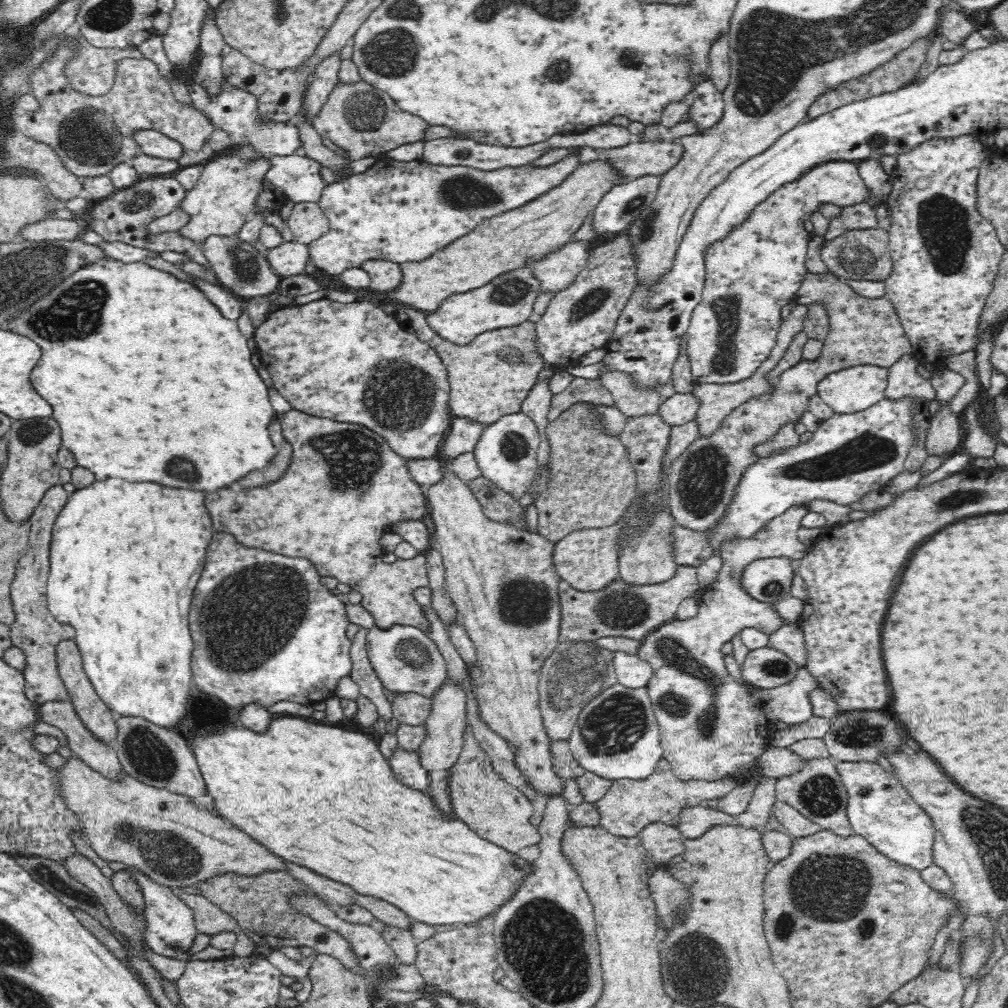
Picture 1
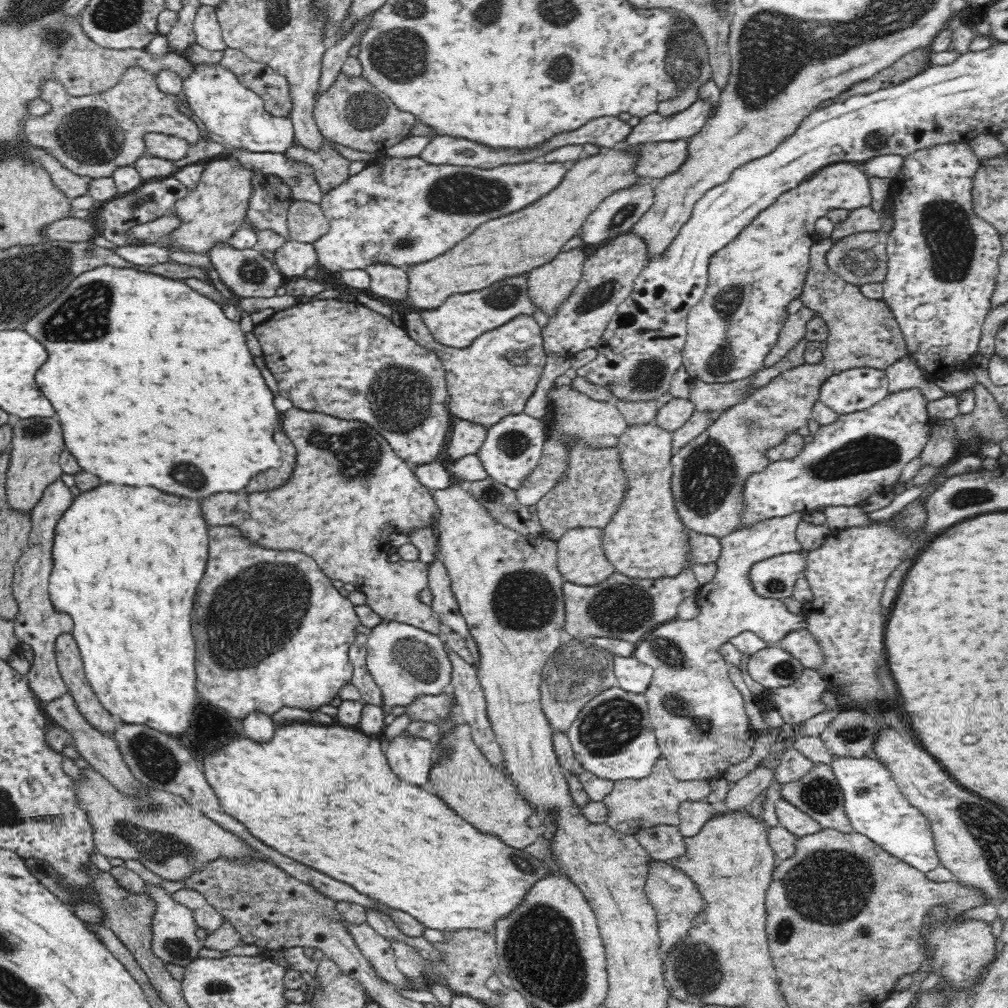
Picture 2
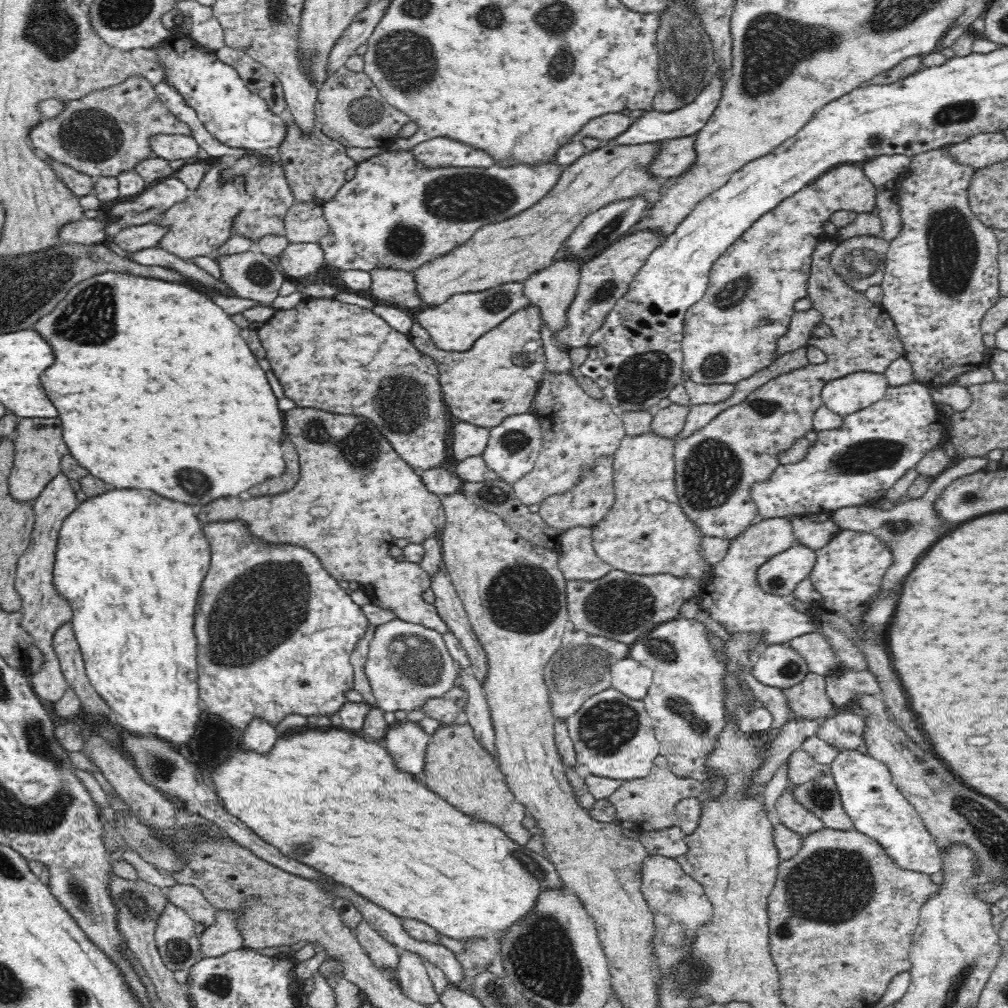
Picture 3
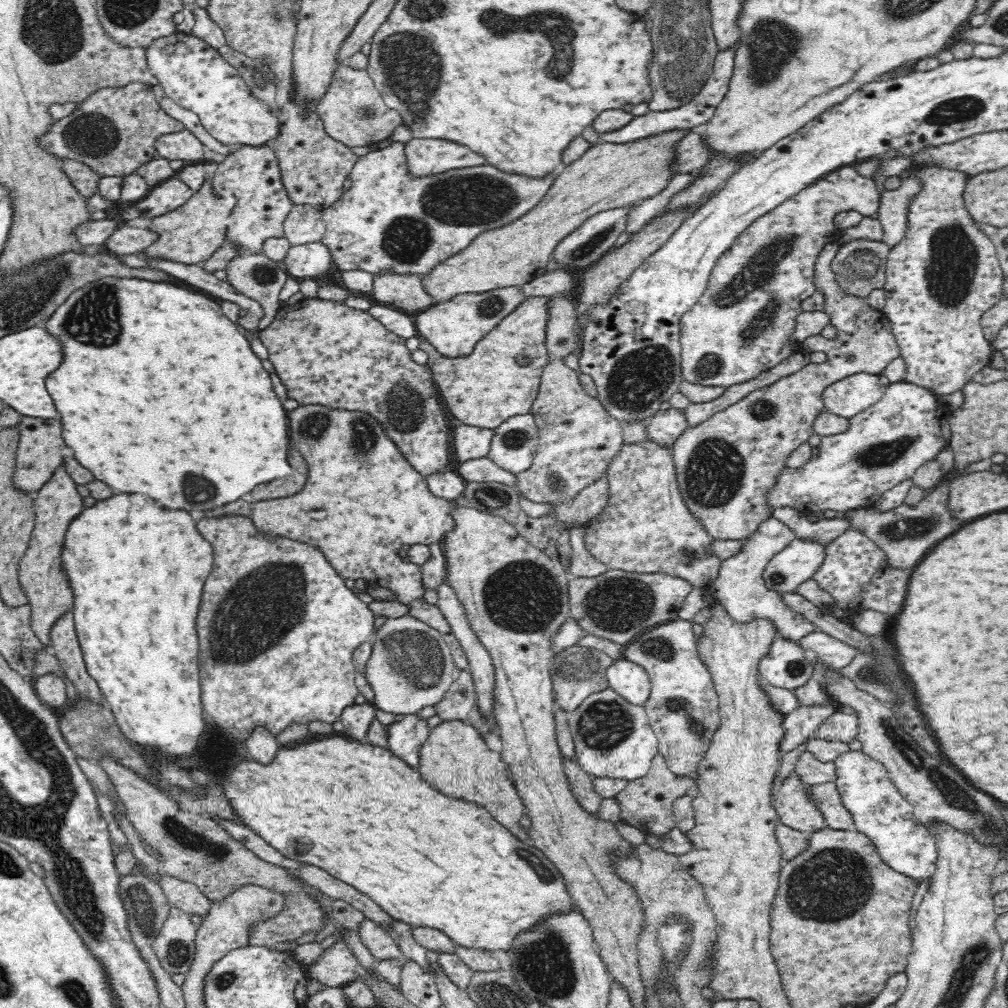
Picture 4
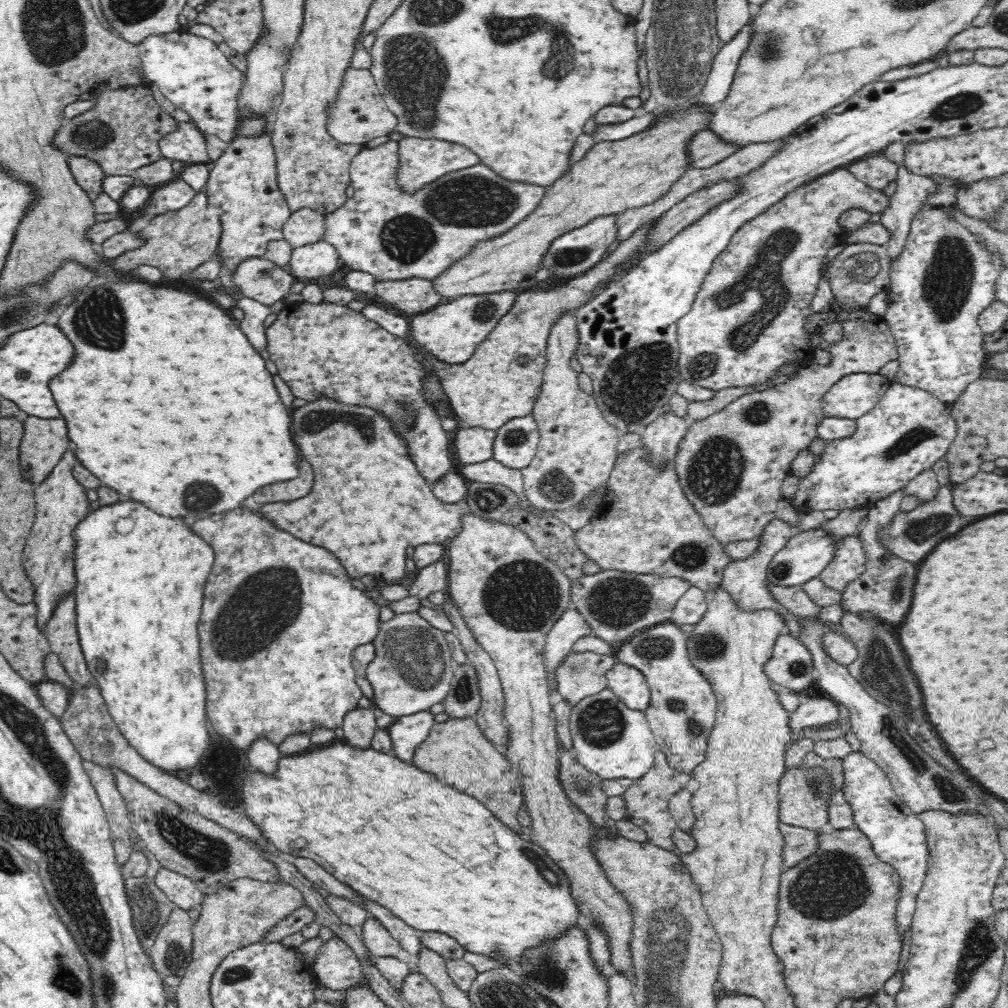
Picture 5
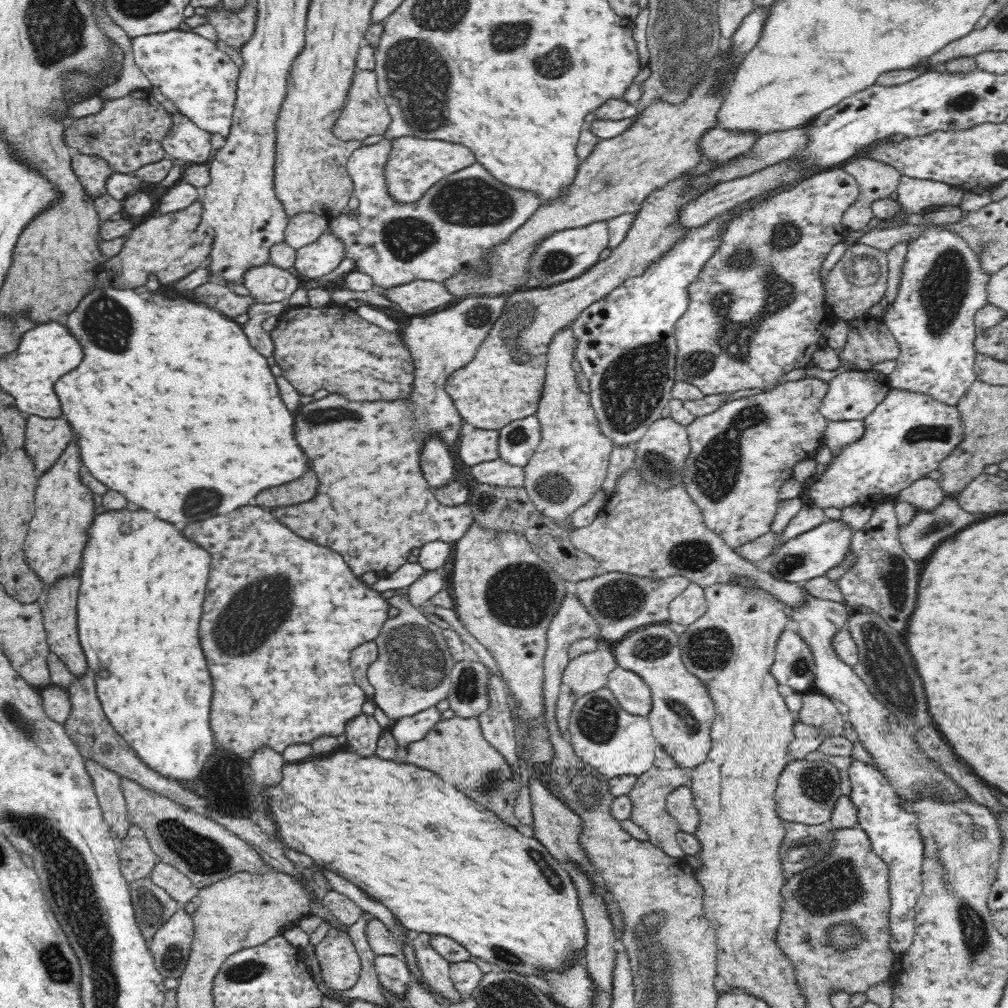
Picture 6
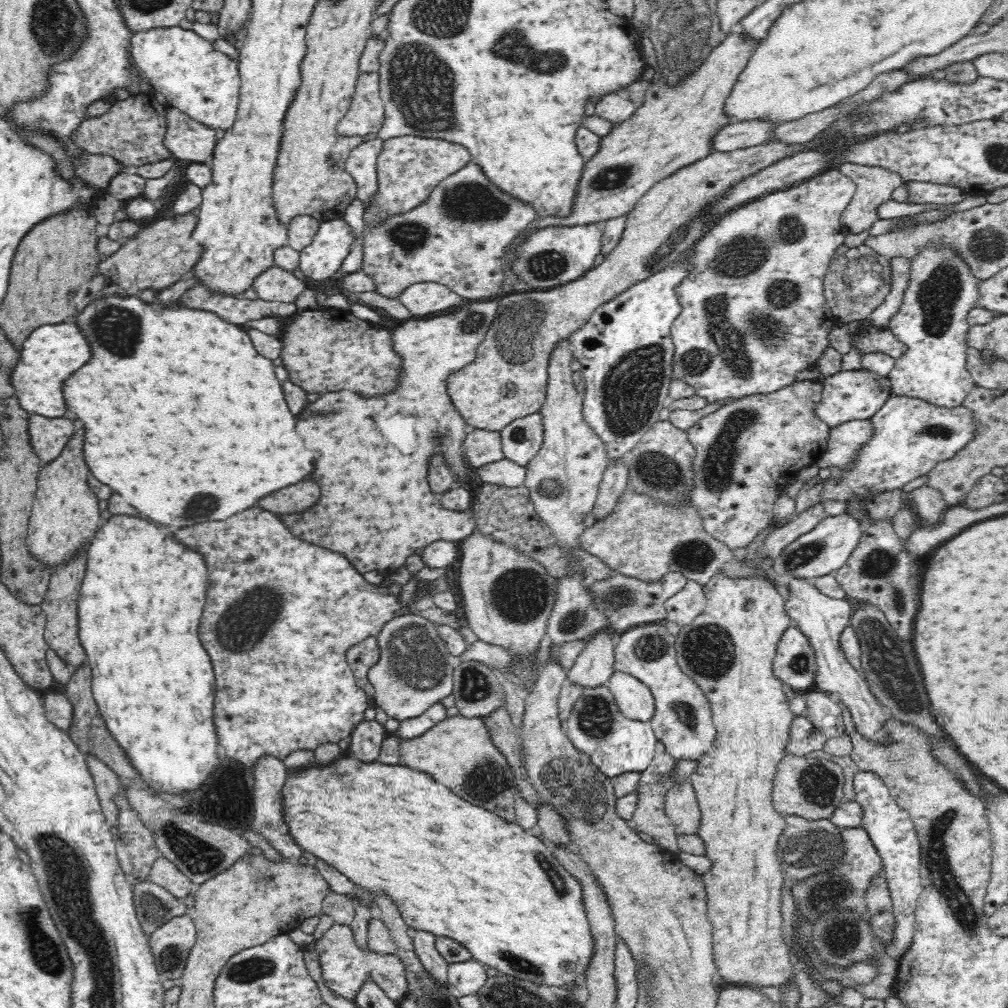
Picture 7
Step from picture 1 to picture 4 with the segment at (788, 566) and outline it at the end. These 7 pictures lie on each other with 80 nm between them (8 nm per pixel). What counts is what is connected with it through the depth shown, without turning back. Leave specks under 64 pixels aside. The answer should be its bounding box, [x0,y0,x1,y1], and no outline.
[762,538,825,594]

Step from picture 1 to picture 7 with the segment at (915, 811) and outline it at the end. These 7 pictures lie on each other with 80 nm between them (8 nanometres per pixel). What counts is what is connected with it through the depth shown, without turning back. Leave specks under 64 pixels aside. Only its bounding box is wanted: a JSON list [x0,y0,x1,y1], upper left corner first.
[852,770,923,961]

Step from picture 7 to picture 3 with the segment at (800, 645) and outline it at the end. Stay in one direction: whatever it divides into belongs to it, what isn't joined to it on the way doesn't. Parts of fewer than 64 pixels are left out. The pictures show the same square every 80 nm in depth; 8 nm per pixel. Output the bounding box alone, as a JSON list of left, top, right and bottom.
[751,643,808,689]

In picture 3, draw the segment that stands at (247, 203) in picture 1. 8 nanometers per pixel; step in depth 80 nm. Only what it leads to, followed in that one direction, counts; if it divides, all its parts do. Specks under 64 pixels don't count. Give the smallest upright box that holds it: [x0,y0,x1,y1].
[156,163,245,259]

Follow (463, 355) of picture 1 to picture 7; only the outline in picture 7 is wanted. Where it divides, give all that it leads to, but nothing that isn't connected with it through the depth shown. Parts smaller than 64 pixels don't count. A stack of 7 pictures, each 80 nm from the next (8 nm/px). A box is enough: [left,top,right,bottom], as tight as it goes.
[447,136,821,432]

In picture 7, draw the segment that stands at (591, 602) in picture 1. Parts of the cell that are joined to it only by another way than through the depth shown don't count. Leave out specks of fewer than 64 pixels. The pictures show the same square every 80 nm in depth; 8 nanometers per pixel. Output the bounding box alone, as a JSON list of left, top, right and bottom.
[586,572,687,635]

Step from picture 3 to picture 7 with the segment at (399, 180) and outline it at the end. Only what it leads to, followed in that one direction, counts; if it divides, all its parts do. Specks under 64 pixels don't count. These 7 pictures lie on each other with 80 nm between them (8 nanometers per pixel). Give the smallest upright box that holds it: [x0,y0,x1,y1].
[345,140,537,300]

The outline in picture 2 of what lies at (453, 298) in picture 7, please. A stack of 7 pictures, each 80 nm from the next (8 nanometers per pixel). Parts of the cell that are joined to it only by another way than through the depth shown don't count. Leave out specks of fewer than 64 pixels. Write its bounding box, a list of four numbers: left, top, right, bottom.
[364,264,408,300]

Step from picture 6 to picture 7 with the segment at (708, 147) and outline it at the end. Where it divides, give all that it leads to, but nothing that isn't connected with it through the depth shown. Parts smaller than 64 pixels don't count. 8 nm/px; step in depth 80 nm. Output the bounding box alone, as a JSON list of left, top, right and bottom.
[711,121,774,152]

